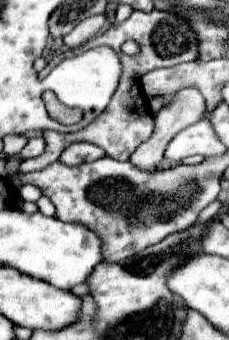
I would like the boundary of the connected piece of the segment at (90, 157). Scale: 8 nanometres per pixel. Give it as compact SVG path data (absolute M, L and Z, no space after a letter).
M73 142L69 144L63 154L61 154L61 162L69 164L69 166L77 166L77 164L85 164L85 162L93 162L97 158L105 156L105 152L101 148L97 148L95 144L89 142Z

